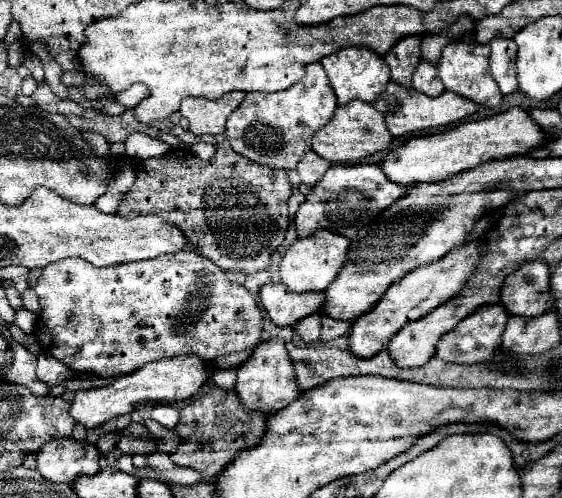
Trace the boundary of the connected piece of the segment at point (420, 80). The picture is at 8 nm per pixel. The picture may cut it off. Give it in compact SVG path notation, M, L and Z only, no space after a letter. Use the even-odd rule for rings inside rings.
M421 60L415 74L413 74L413 88L427 94L427 96L439 96L445 92L443 82L439 80L437 64L431 64L427 60Z

